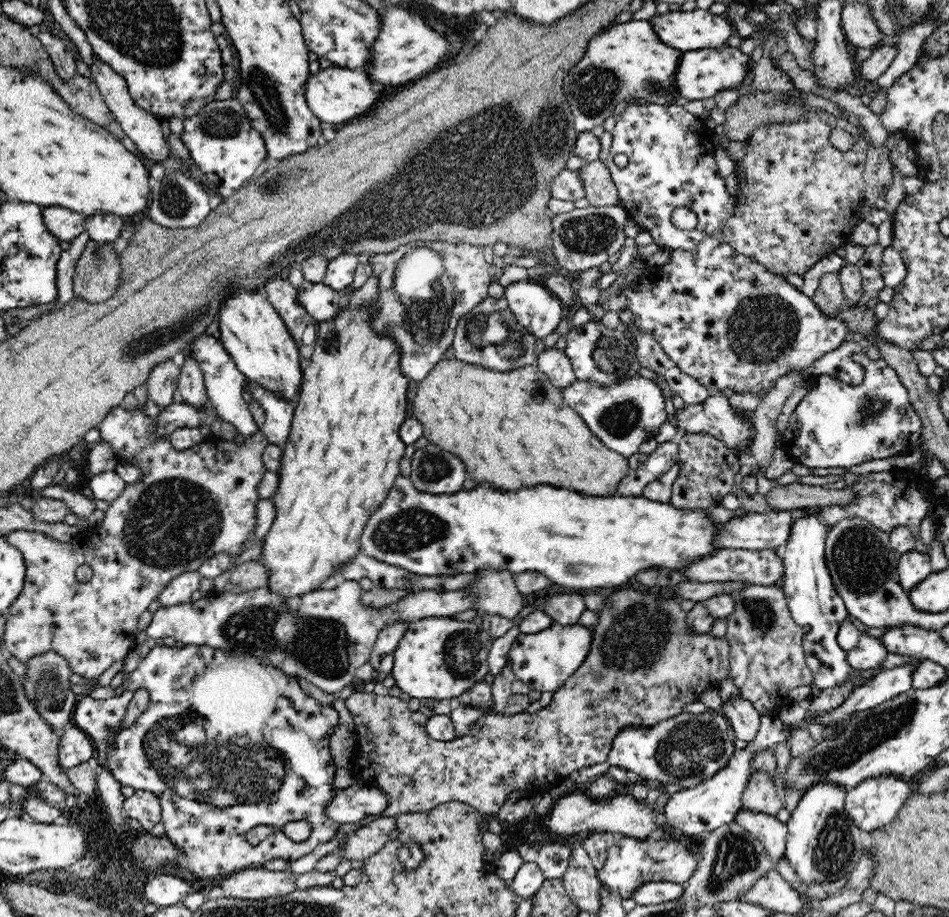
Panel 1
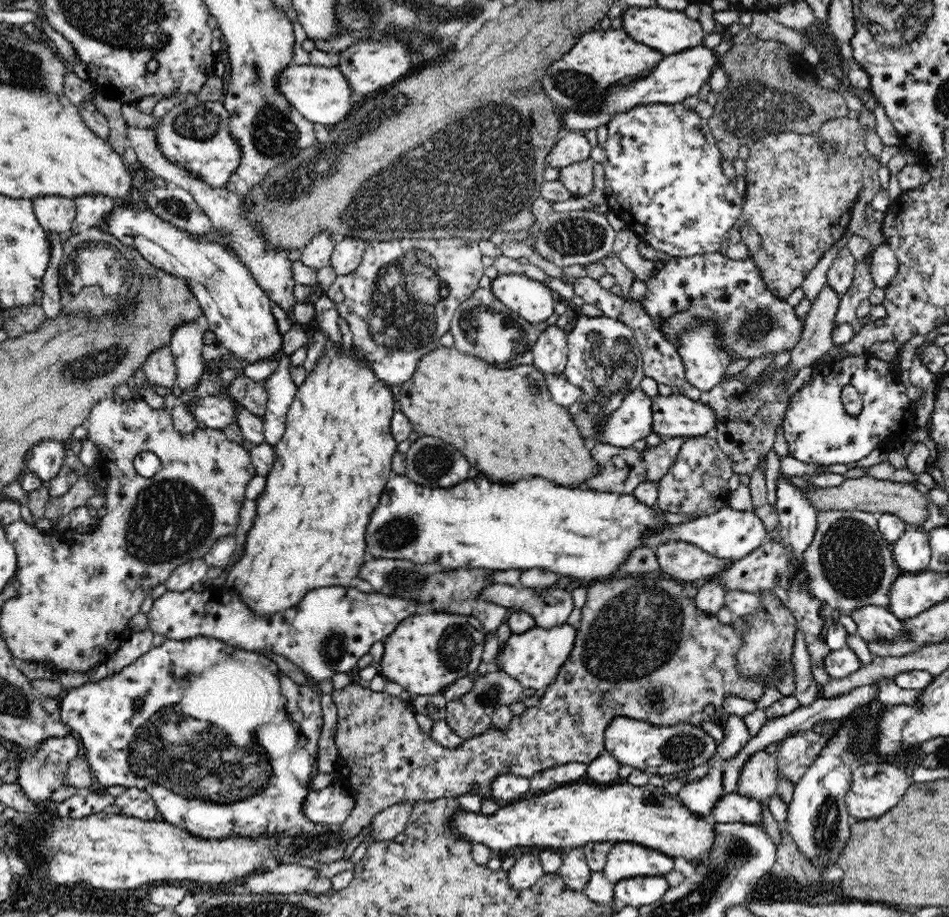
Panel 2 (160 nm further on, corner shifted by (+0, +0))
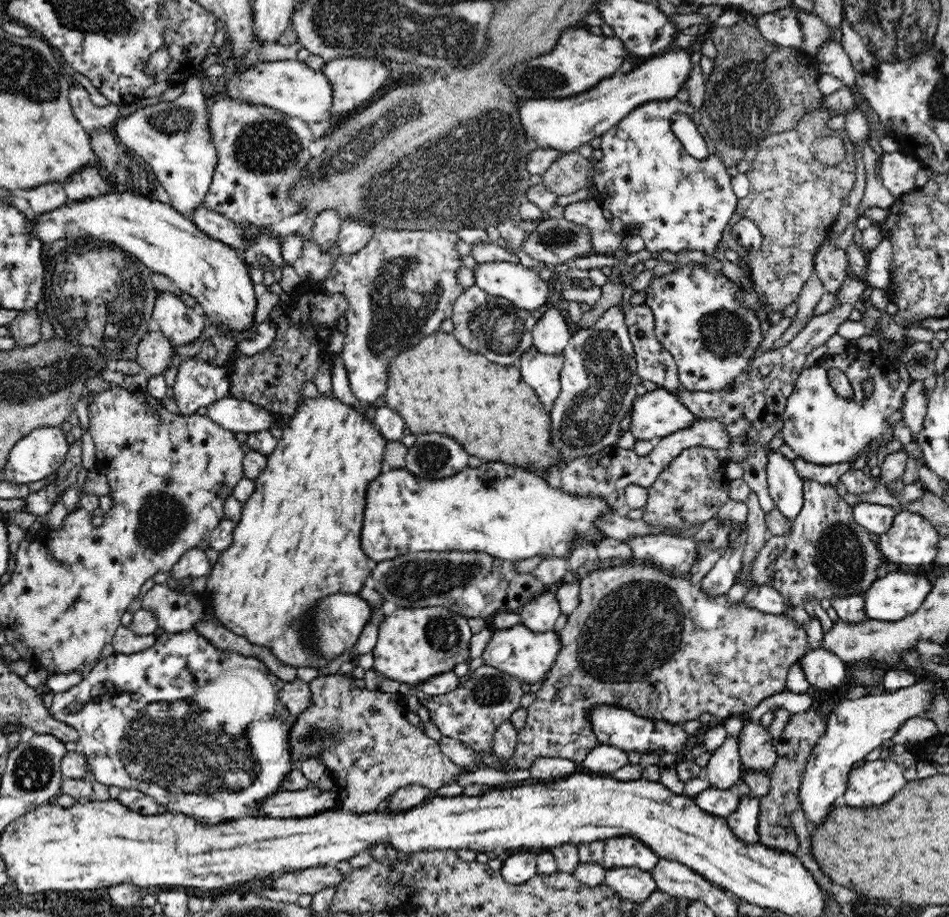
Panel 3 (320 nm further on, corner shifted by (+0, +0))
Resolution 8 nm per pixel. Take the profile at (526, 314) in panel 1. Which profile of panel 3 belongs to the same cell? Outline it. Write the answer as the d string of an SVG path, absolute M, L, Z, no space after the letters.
M482 262L474 268L474 282L481 290L496 298L504 298L512 302L519 309L534 311L540 306L548 303L552 294L552 284L544 282L538 272L534 269L528 269L521 263L512 262Z

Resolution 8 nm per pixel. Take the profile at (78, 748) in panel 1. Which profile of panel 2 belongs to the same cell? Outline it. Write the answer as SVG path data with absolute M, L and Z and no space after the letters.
M73 733L60 738L47 738L35 753L20 753L21 764L20 770L18 770L17 783L32 801L44 802L44 800L52 797L56 788L65 784L70 762L77 757L78 737Z

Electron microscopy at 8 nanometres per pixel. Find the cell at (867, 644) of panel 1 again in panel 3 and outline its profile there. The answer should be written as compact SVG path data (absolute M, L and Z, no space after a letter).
M826 649L812 650L799 660L806 680L818 689L840 689L850 678L849 664Z

